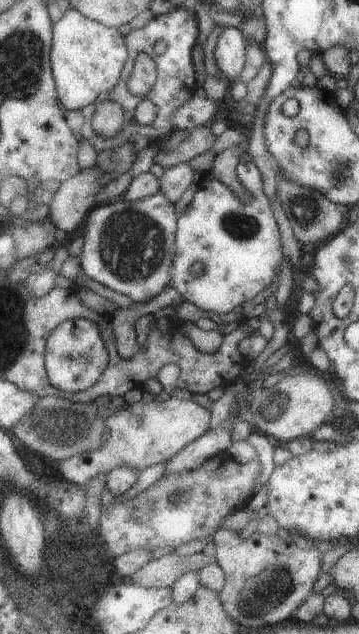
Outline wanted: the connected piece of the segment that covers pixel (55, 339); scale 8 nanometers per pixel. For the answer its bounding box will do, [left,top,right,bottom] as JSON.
[44,317,109,392]

